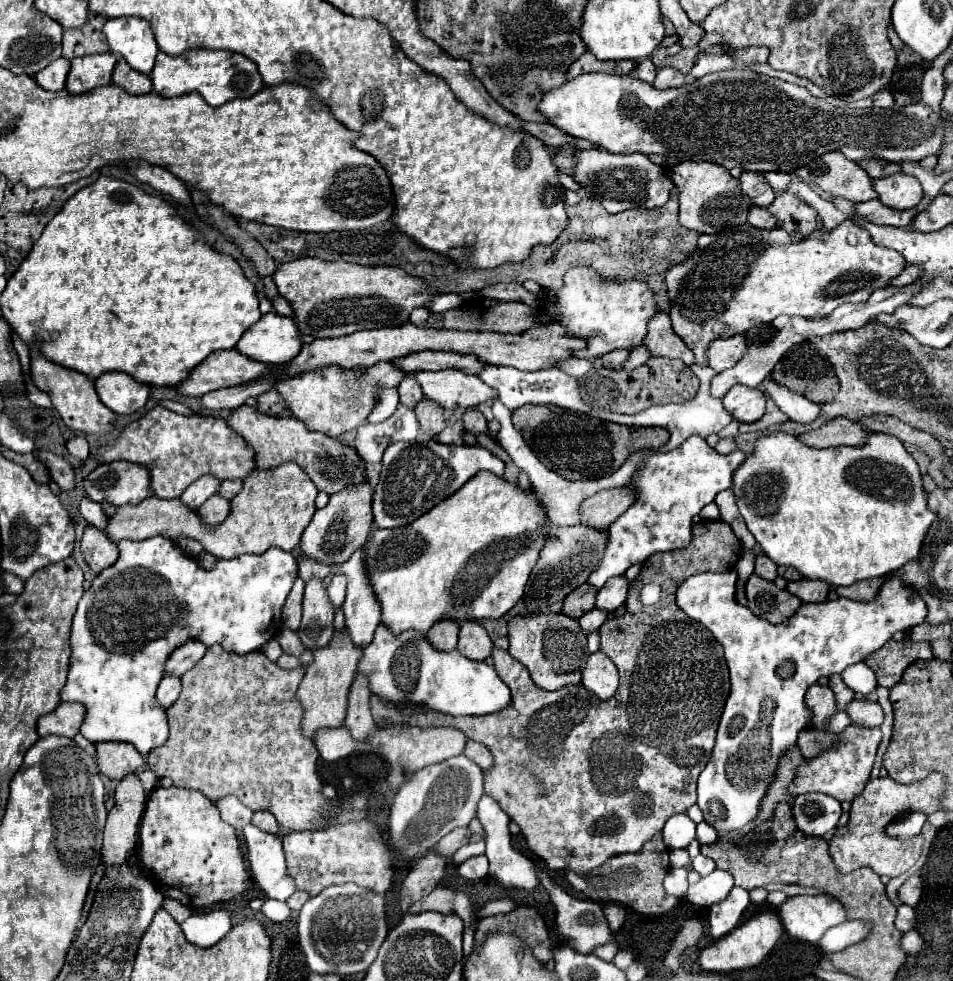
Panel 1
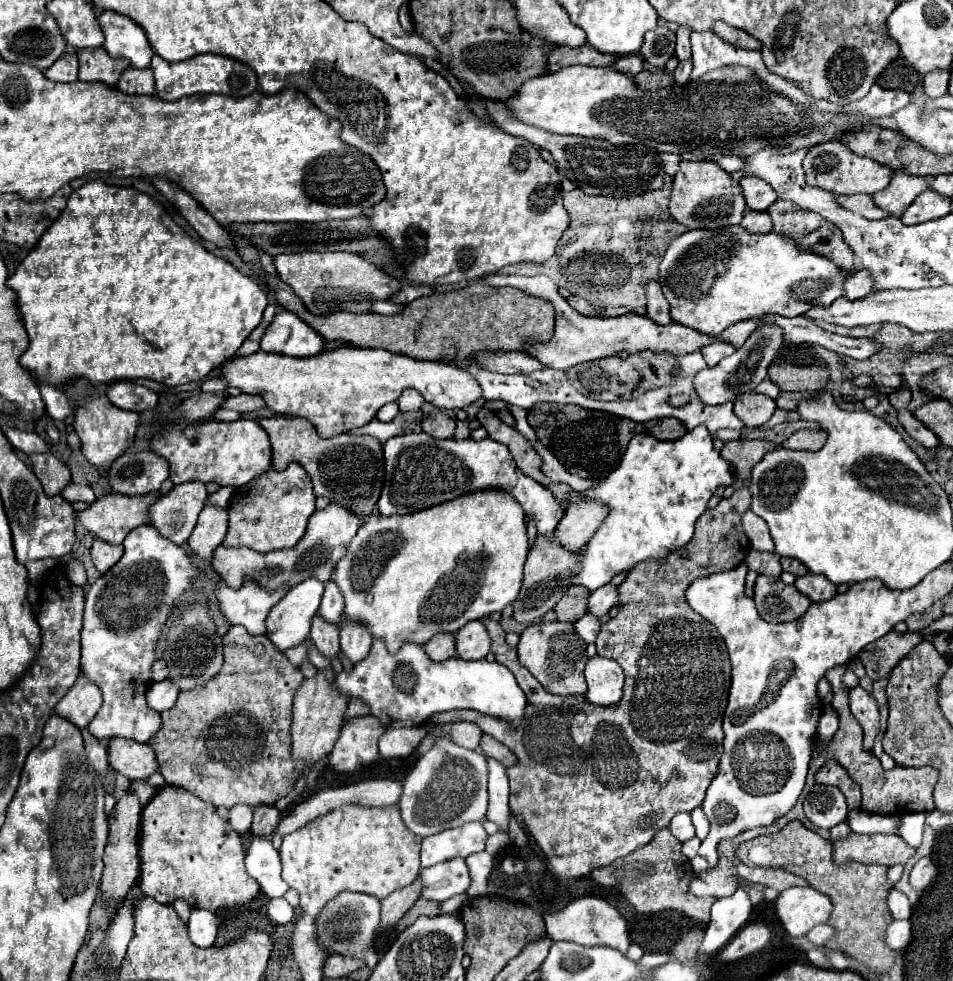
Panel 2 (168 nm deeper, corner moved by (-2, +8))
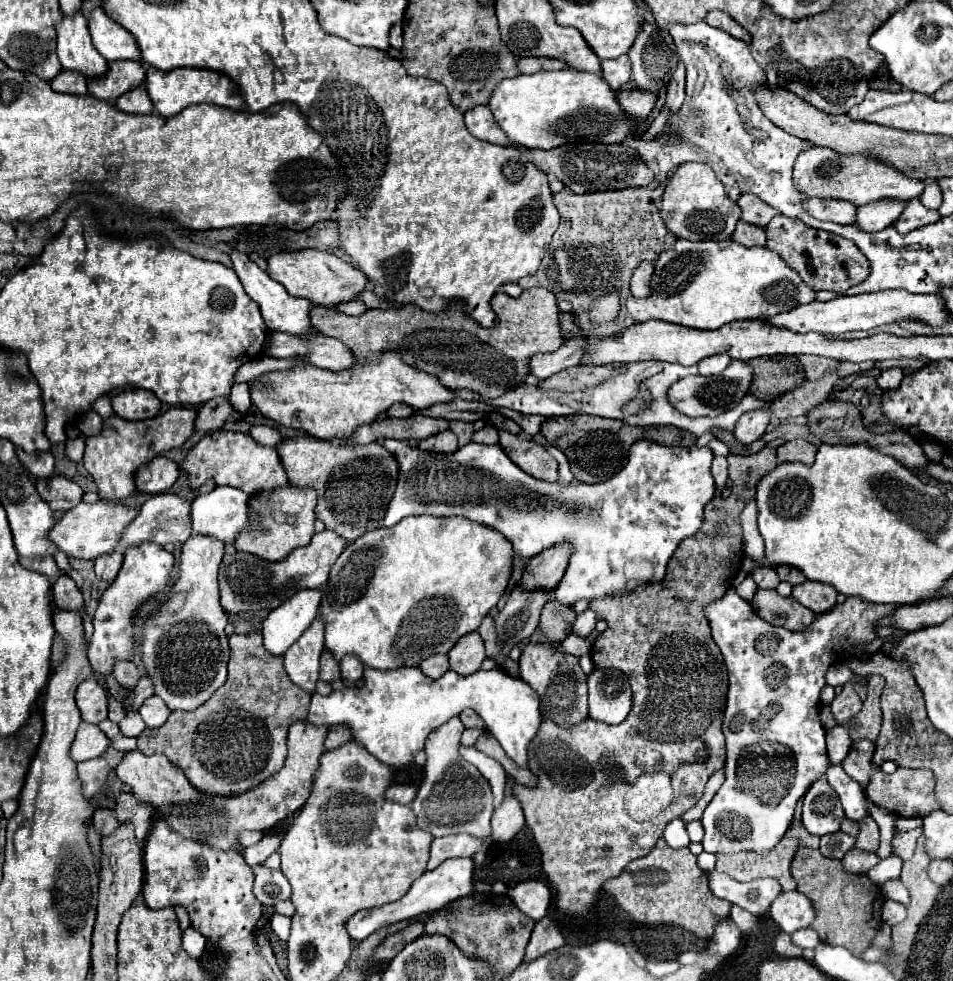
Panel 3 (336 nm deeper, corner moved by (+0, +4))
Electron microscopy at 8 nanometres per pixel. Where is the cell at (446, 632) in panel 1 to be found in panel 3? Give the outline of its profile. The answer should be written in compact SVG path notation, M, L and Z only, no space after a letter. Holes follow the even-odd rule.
M436 654L436 656L430 656L428 660L424 660L422 664L420 664L420 670L432 680L432 678L440 678L442 674L446 674L448 672L448 656L446 654Z

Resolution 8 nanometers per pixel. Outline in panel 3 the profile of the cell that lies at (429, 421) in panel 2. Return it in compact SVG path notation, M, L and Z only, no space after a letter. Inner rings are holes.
M450 430L440 432L436 436L430 436L426 440L420 440L418 446L422 446L424 452L444 452L444 454L450 454L450 452L456 452L458 450L456 436Z

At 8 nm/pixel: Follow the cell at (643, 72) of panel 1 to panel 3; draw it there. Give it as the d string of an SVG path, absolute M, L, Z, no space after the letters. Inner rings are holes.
M620 56L616 60L602 60L602 74L614 92L622 90L630 82L630 60L628 60L628 56Z

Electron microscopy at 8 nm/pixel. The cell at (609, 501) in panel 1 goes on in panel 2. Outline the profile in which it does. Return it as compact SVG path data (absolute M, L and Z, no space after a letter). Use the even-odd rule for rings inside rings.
M572 500L556 528L560 544L572 552L582 550L604 522L604 516L608 516L608 508L600 500Z

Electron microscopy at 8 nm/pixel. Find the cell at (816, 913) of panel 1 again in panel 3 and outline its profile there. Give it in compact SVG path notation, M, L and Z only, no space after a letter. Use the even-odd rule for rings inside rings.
M798 890L780 892L772 902L768 914L786 934L808 928L816 916L812 902Z

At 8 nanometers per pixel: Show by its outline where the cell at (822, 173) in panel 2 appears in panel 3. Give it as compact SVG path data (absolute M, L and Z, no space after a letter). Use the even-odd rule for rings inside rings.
M812 146L804 150L794 164L794 186L806 194L806 196L818 196L818 198L836 198L852 202L854 206L864 206L874 200L912 200L918 198L924 192L924 182L910 178L902 172L898 172L894 166L862 154L838 154L832 148Z

